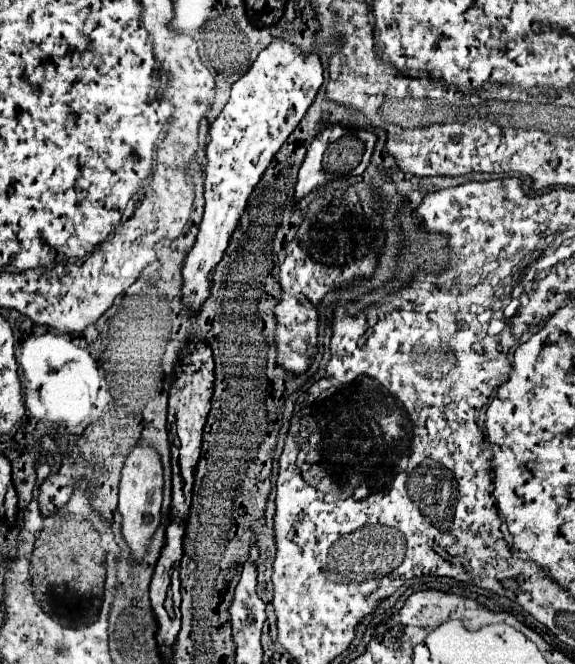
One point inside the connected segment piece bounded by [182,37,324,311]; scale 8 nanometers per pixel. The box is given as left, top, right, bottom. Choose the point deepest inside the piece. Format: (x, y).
(266, 105)

